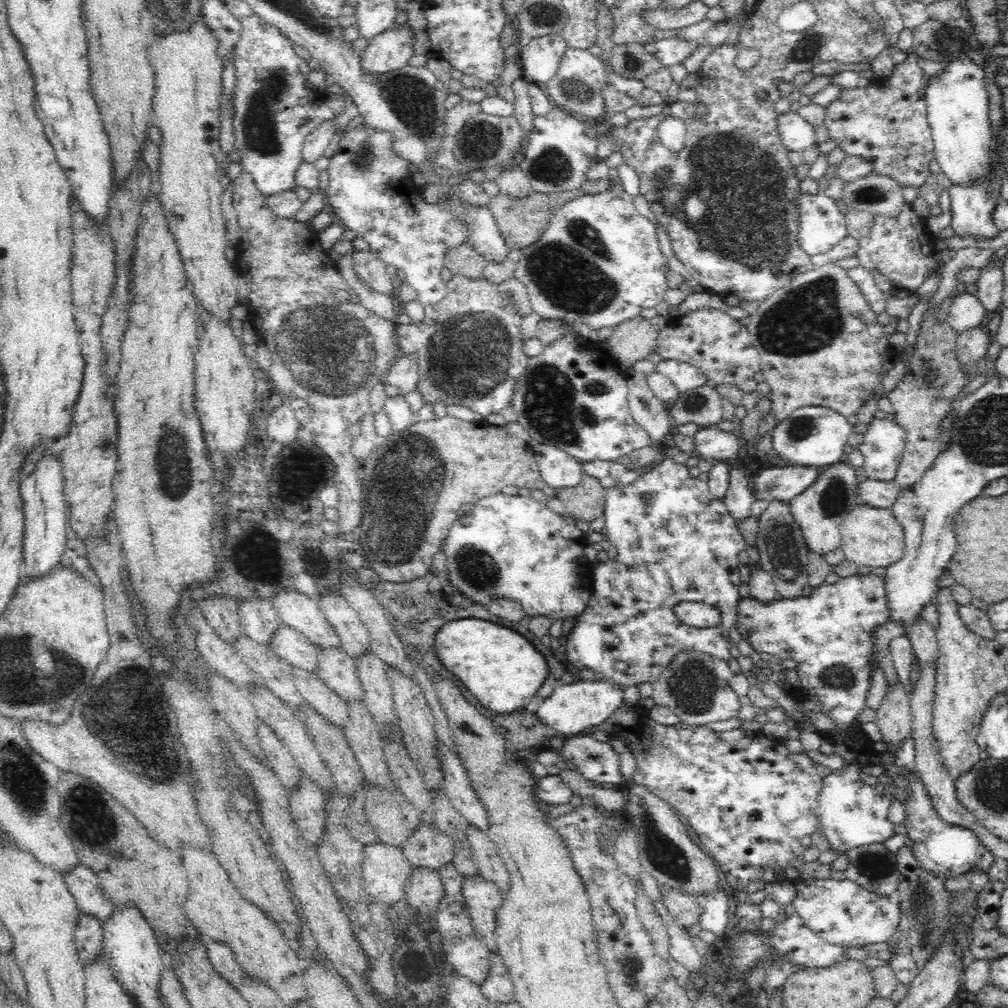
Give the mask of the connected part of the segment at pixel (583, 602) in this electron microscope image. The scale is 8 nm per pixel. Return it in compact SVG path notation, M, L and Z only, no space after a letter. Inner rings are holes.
M500 492L494 496L487 496L477 500L474 503L474 508L464 516L459 516L450 526L450 530L443 540L443 552L446 555L448 570L447 577L450 579L451 585L456 592L463 594L476 604L484 604L488 607L490 600L494 598L507 598L522 605L527 619L532 616L545 616L548 620L554 623L555 621L564 621L570 616L580 616L584 612L588 602L590 602L591 581L593 580L593 562L588 560L584 555L584 548L588 545L586 534L582 533L576 519L572 515L560 515L552 512L544 503L536 501L534 498L522 495L505 495Z

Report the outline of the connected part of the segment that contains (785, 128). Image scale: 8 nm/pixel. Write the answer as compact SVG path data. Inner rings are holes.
M788 111L778 115L777 131L782 147L788 152L806 151L817 144L814 126L808 124L797 112Z

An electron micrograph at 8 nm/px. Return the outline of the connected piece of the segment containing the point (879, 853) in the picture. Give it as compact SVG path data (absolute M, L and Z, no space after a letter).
M884 843L852 847L845 853L848 857L846 879L887 897L898 889L901 874L896 853L886 849Z

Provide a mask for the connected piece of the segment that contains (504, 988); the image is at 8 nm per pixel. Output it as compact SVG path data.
M499 953L491 954L488 976L479 987L484 996L496 1004L506 1004L513 1000L514 985Z

